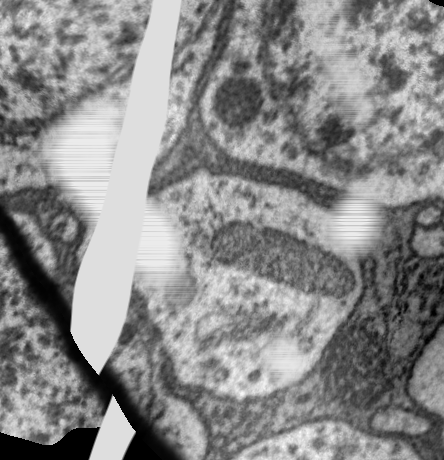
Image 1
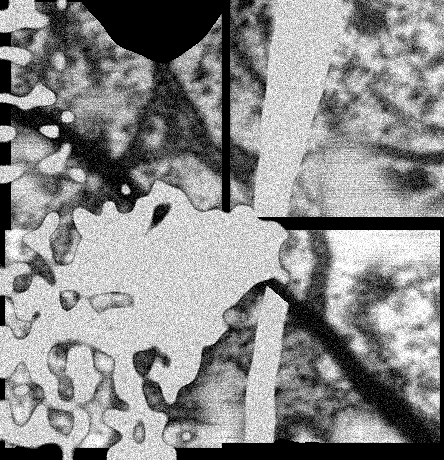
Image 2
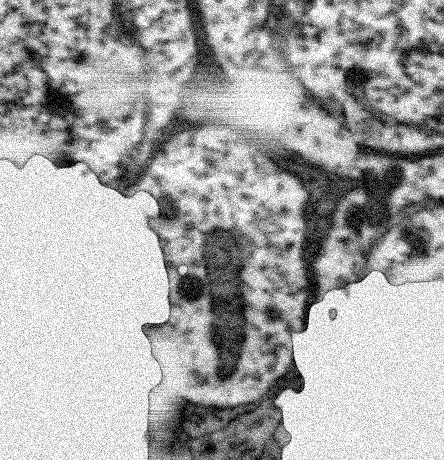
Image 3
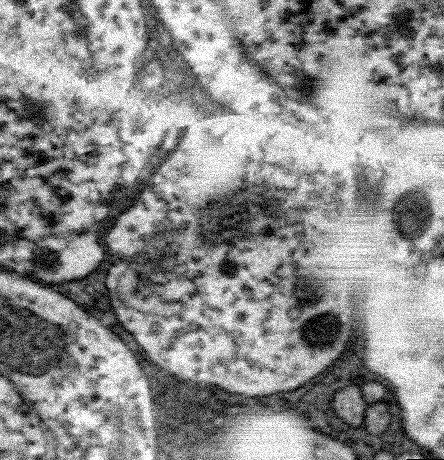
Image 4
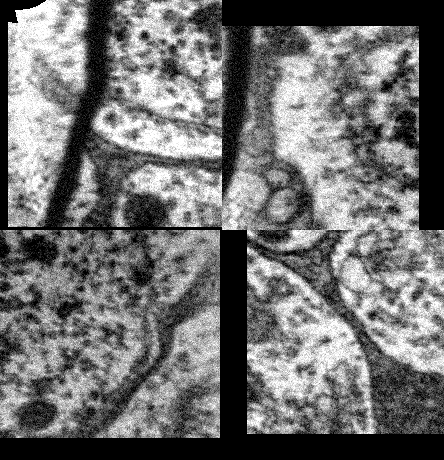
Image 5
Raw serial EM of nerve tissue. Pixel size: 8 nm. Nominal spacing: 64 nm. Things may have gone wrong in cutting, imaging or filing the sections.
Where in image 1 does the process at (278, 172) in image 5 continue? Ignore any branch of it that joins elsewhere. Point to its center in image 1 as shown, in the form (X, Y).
(430, 215)

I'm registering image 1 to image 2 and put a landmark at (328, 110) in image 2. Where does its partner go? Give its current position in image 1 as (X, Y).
(81, 101)

